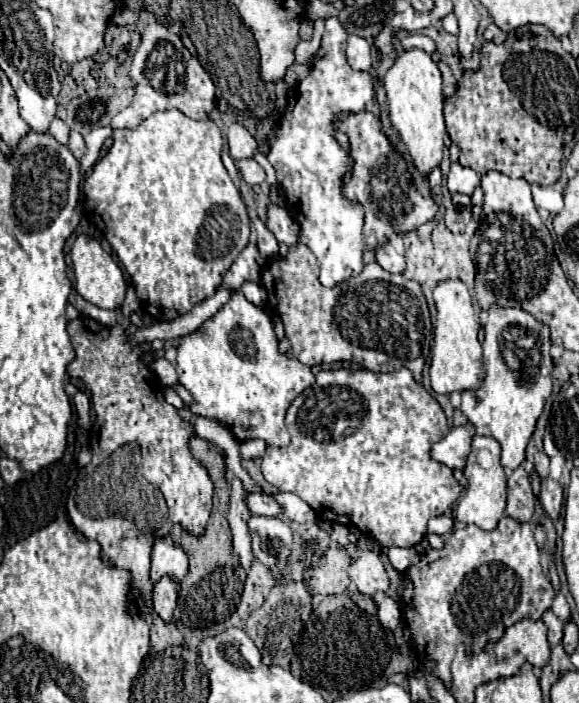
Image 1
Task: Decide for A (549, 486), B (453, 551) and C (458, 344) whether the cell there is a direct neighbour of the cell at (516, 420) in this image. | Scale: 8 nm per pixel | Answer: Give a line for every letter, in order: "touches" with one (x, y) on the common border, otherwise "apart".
A: apart
B: apart
C: touches (485, 372)

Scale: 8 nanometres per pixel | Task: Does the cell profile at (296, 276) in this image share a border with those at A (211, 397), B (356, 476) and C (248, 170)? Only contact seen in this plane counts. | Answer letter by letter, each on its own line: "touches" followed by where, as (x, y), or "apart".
A: touches (300, 361)
B: touches (390, 371)
C: apart

